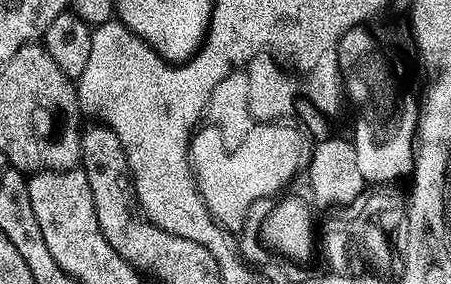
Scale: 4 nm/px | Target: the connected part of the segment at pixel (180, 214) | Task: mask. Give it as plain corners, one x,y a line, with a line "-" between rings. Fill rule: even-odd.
111,19
91,28
92,52
84,66
84,75
76,79
78,90
78,108
83,114
91,113
94,119
116,131
120,147
128,159
130,174
134,180
136,205
144,214
145,220
159,225
164,231
181,237
191,236
190,217
197,213
206,213
206,204
198,190
198,178
190,160
190,143
196,126
203,120
206,106
210,103
212,91
220,82
216,77
216,55
199,49
188,61
171,63
165,61
144,39
123,25
117,19

